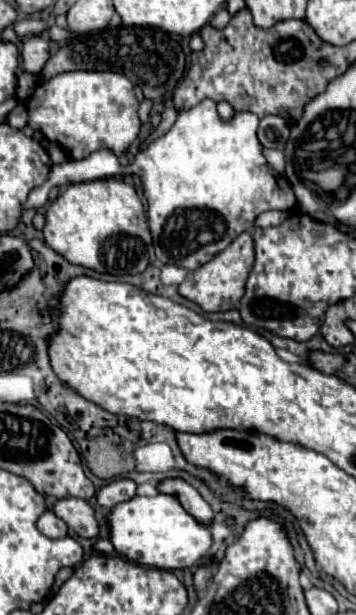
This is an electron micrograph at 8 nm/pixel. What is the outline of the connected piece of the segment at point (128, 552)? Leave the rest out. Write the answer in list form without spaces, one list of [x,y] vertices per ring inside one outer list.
[[[158,494],[154,498],[134,496],[116,504],[108,514],[110,542],[124,558],[162,570],[178,570],[198,564],[212,546],[212,528],[198,524],[174,496]]]

